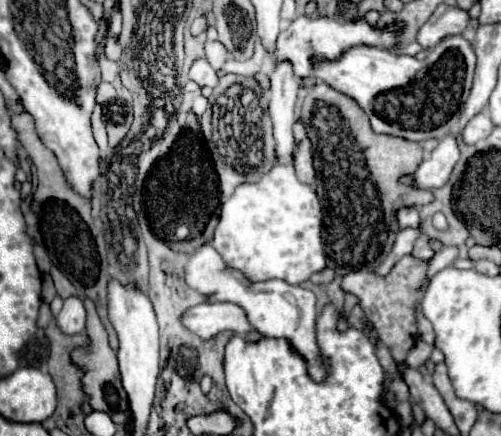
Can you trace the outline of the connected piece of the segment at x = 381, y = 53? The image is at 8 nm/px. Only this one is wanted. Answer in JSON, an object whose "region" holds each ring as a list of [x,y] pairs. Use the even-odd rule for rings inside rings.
{"region":[[[450,35],[448,39],[442,39],[434,49],[428,51],[426,59],[418,61],[408,55],[396,55],[378,47],[350,47],[340,55],[340,59],[320,59],[312,57],[312,73],[316,79],[322,79],[330,87],[338,89],[340,93],[354,99],[370,117],[372,129],[382,135],[396,135],[408,141],[426,141],[426,139],[442,139],[450,131],[456,129],[462,103],[470,93],[472,87],[472,75],[476,67],[476,55],[472,51],[470,41],[466,41],[462,35]]]}

